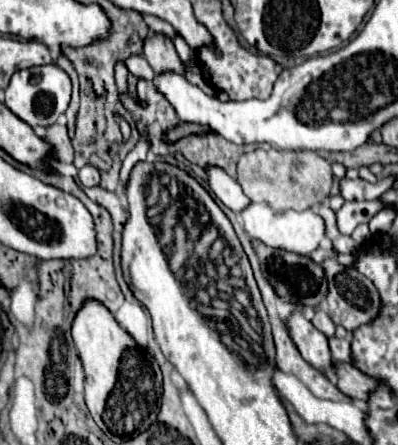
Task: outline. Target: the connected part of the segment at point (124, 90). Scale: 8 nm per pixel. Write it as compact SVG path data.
M117 64L117 72L115 72L115 80L117 80L117 88L119 88L119 94L123 96L129 96L129 88L127 88L127 68L123 64Z

